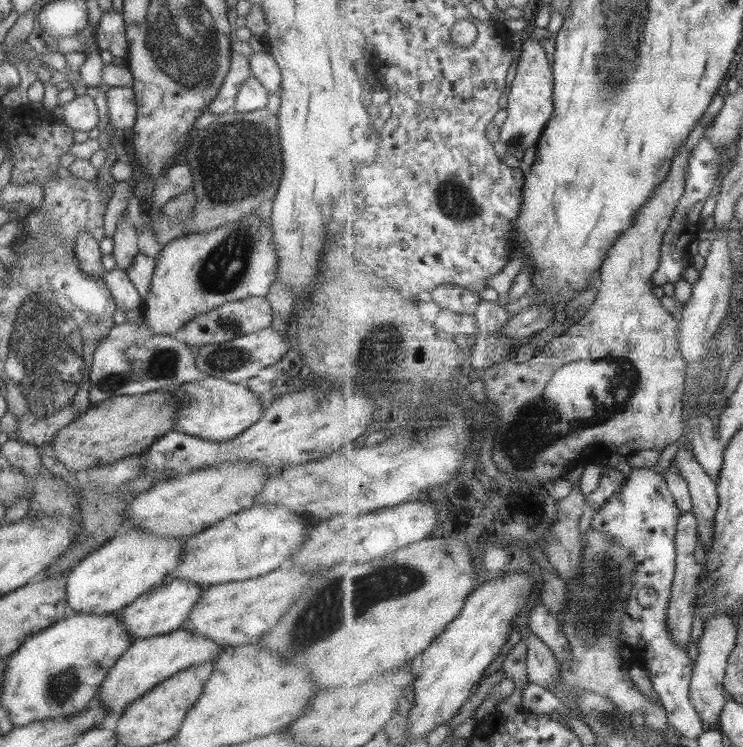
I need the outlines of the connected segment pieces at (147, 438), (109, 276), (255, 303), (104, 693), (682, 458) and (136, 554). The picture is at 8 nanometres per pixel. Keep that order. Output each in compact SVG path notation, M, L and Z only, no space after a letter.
M167 389L135 395L115 395L85 410L76 420L62 426L49 443L54 458L76 473L131 455L138 455L157 437L173 430L176 400Z
M115 266L109 272L105 271L102 282L113 298L116 310L127 312L142 305L142 298L128 280L126 272Z
M250 296L247 299L221 304L218 308L195 316L185 323L180 330L188 347L201 348L205 344L221 344L239 338L239 336L246 336L262 328L271 327L271 321L273 320L271 315L269 302L264 297Z
M181 628L163 635L134 639L102 678L95 698L100 701L102 710L107 715L113 713L119 717L126 706L135 702L162 680L170 678L172 674L188 666L215 659L221 650L218 644Z
M682 446L679 454L676 456L675 463L680 468L680 473L687 479L689 488L692 494L692 511L698 518L698 535L700 538L700 544L702 544L705 552L711 552L715 544L715 525L716 516L718 515L720 496L718 493L718 484L715 483L711 475L703 468L702 464L699 464L695 453L692 451L690 446Z
M129 528L123 534L104 542L100 547L91 551L68 571L64 582L66 606L68 613L79 614L107 614L119 612L122 608L135 600L142 592L149 590L151 585L167 581L172 576L176 564L181 560L182 538L157 538L140 528Z

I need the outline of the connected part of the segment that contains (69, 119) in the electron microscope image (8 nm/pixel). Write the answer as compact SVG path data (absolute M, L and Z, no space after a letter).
M75 96L60 107L62 122L74 131L89 132L97 126L97 108L90 96Z

